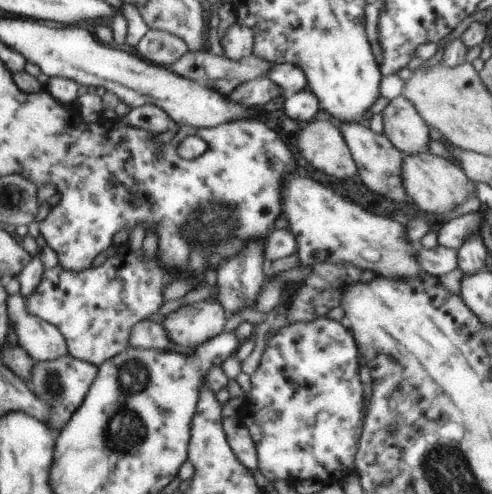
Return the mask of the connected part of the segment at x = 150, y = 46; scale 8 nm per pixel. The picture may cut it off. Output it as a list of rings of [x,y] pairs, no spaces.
[[[150,29],[137,50],[146,60],[172,68],[176,62],[188,54],[191,46],[184,38],[180,38],[172,32]]]

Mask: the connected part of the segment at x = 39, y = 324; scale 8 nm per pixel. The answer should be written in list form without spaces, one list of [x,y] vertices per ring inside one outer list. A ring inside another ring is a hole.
[[[23,294],[10,296],[8,306],[12,327],[20,336],[19,345],[26,348],[34,360],[48,362],[71,354],[62,330],[40,316],[34,316],[28,310],[27,298]]]

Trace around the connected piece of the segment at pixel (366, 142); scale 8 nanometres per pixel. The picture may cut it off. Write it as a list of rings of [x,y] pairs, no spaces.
[[[344,122],[340,126],[352,148],[352,156],[358,162],[362,182],[372,192],[390,198],[395,204],[406,204],[408,194],[402,182],[402,160],[405,155],[393,146],[384,133],[374,133],[367,125],[358,124],[358,122]]]

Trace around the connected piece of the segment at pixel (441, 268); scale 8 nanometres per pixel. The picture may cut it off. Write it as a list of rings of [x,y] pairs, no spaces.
[[[421,244],[415,247],[416,260],[420,260],[422,270],[433,277],[444,276],[457,269],[457,252],[452,248],[440,244],[432,249],[426,249]]]

